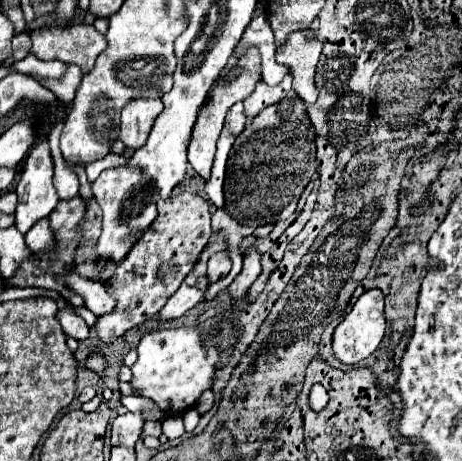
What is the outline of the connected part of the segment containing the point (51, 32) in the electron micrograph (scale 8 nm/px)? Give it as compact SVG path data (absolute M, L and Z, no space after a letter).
M69 23L67 27L41 27L31 33L31 53L39 59L61 59L75 63L83 73L91 71L97 55L107 47L107 41L93 25Z

